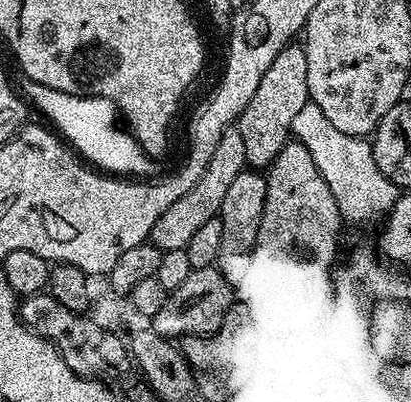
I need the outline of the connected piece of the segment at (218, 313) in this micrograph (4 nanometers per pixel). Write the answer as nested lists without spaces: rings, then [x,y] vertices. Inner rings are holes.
[[[216,266],[193,269],[187,277],[187,281],[183,281],[183,285],[179,285],[179,289],[166,294],[163,309],[159,309],[159,313],[155,313],[151,317],[152,330],[170,341],[187,335],[215,333],[219,329],[219,325],[223,325],[227,313],[233,307],[235,302],[233,295],[235,295],[235,288],[226,281]]]

